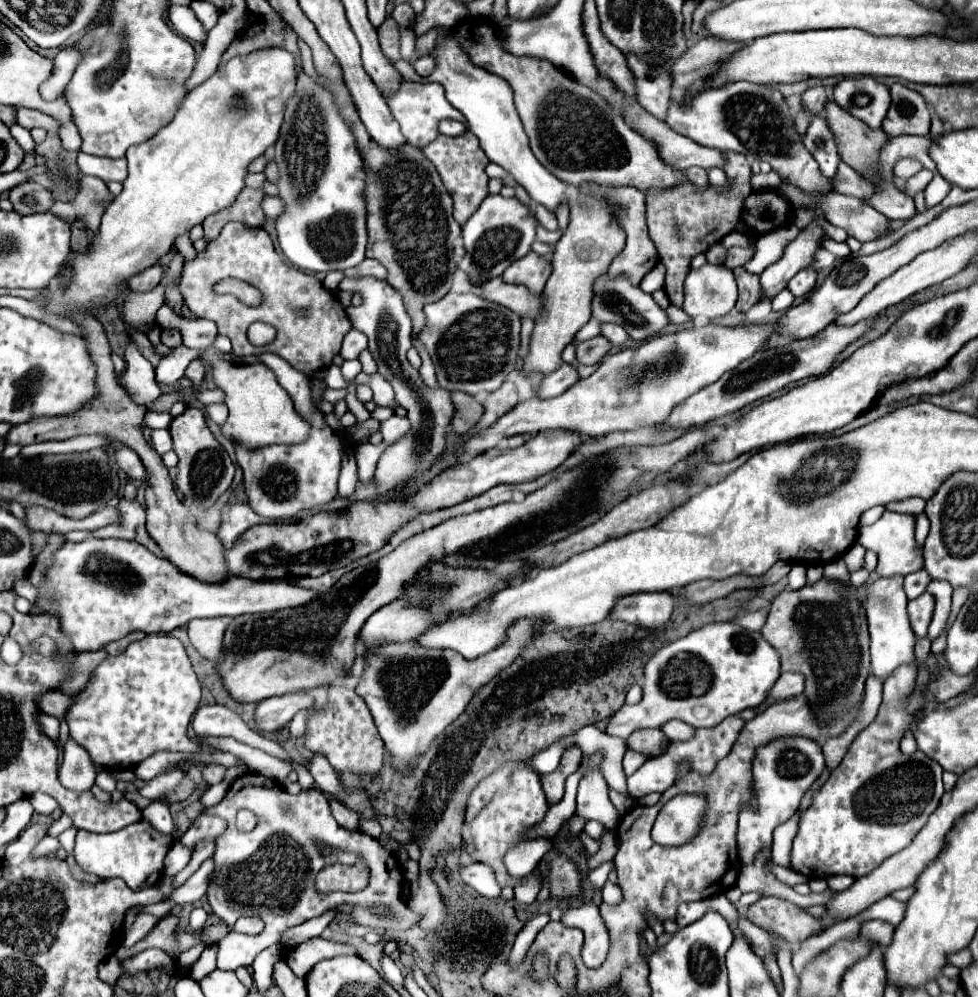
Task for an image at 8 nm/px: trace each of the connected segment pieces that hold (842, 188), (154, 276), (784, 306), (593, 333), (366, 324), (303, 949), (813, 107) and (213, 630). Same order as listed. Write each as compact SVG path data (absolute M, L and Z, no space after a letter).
M840 162L837 169L833 177L833 191L843 193L843 195L853 195L859 199L871 197L875 193L875 187L867 179L861 179L847 163Z
M151 265L145 271L129 277L127 279L127 287L135 289L135 291L151 291L151 289L155 289L159 285L161 273L163 273L161 265Z
M783 289L779 295L773 297L773 311L787 311L793 305L793 293L789 289Z
M591 317L589 323L583 325L583 327L577 331L577 335L575 335L575 343L581 343L581 341L591 339L591 337L597 337L597 335L599 335L599 321L597 321L595 317Z
M363 277L363 279L343 279L339 283L341 291L355 291L363 297L361 307L347 309L347 315L355 329L363 331L369 337L369 351L377 363L377 371L391 383L395 389L395 399L401 407L407 409L407 419L411 421L411 429L393 445L385 449L377 463L375 471L375 485L379 491L379 497L391 495L397 487L401 487L405 481L409 481L415 475L421 475L433 467L433 463L445 453L447 443L447 427L451 425L451 419L455 417L455 407L451 401L451 391L445 389L431 389L423 383L419 371L407 361L407 351L413 345L413 333L411 333L411 319L405 311L403 297L387 283L379 281L375 277Z
M315 937L291 949L291 953L287 955L287 965L293 969L297 977L304 978L321 959L333 957L333 955L353 955L353 953L355 951L349 945L341 945L341 943Z
M813 87L813 89L809 89L809 91L805 91L805 93L801 95L801 107L803 107L811 117L815 117L815 115L819 115L819 113L823 111L825 101L827 101L827 91L825 91L825 87Z
M213 617L213 619L193 619L187 625L189 639L201 657L219 663L223 655L223 635L225 627L229 627L229 617Z

